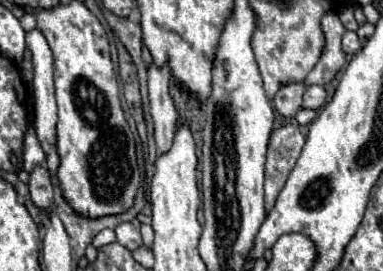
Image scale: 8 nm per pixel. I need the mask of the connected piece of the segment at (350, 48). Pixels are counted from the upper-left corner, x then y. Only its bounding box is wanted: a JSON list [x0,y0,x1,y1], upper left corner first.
[343,31,361,55]

